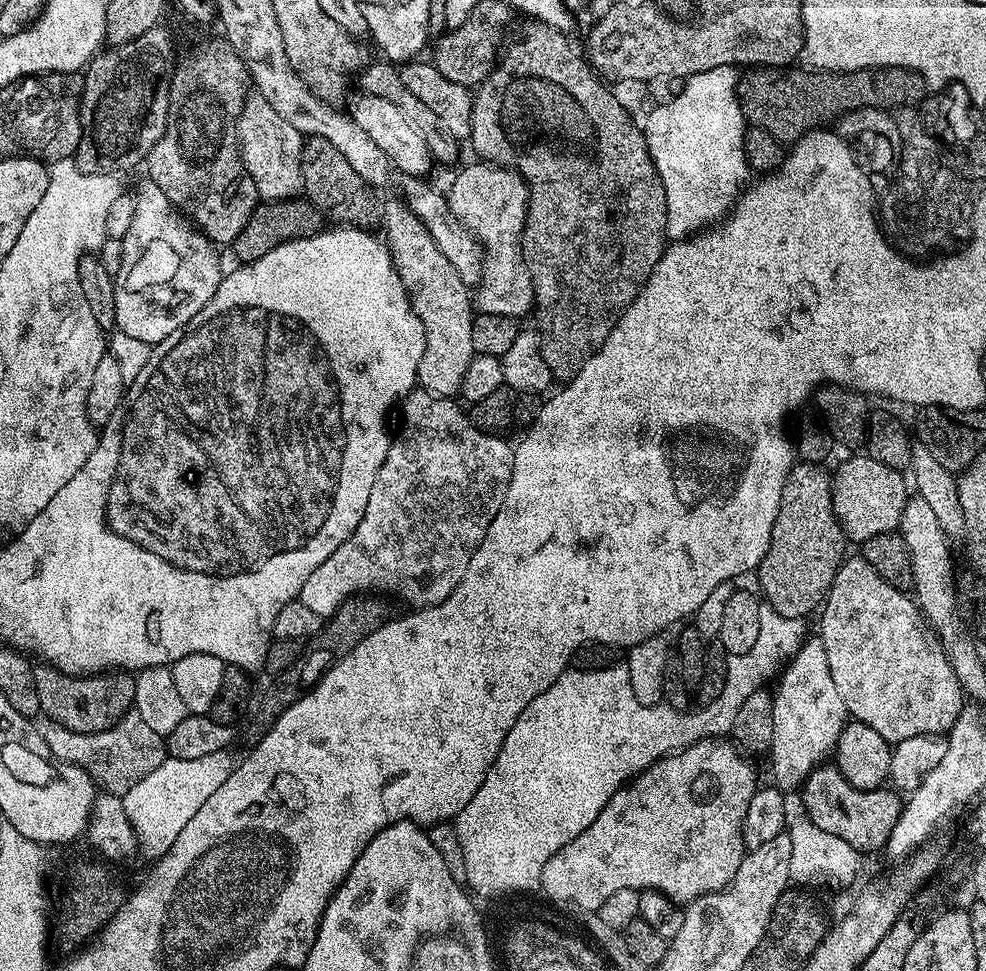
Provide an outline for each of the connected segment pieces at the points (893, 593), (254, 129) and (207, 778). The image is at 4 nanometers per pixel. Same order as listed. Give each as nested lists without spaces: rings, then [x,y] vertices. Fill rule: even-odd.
[[[849,555],[844,563],[840,565],[838,574],[832,583],[832,589],[828,591],[828,595],[825,596],[823,605],[819,609],[819,616],[820,631],[818,631],[818,637],[822,645],[825,646],[826,662],[829,664],[830,677],[833,678],[834,685],[838,688],[838,693],[841,694],[849,717],[853,721],[870,726],[870,730],[878,730],[878,734],[882,734],[882,738],[886,738],[888,743],[893,746],[906,738],[918,738],[922,734],[938,736],[947,734],[952,729],[961,712],[965,711],[966,697],[962,686],[958,682],[958,678],[954,674],[954,670],[950,666],[950,662],[944,656],[944,645],[940,643],[936,633],[929,628],[927,620],[924,619],[923,612],[920,611],[920,607],[916,605],[915,599],[908,592],[899,592],[897,588],[890,586],[890,582],[886,582],[886,578],[882,578],[882,574],[878,574],[878,570],[874,570],[874,566],[870,566],[870,562],[866,562],[863,555]]]
[[[252,94],[245,99],[238,115],[235,117],[236,136],[240,139],[238,143],[238,156],[244,165],[245,173],[252,180],[252,185],[256,187],[257,197],[261,201],[287,200],[301,195],[304,186],[304,145],[306,138],[290,122],[285,122],[282,117],[275,112],[274,106],[266,102],[258,94]]]
[[[225,750],[205,754],[203,758],[165,758],[158,770],[150,770],[146,778],[130,786],[122,799],[141,849],[145,848],[152,858],[159,858],[176,844],[186,822],[198,814],[202,802],[206,802],[206,798],[210,798],[210,794],[214,794],[214,790],[218,790],[218,786],[222,786],[232,772],[234,759],[230,753]]]

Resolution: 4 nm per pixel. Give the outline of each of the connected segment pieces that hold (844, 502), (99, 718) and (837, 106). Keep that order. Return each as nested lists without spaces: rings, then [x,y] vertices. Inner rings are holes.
[[[860,454],[849,455],[852,457],[831,473],[832,505],[845,537],[863,542],[899,529],[902,512],[910,499],[910,484],[903,471],[883,465],[869,454],[856,455]]]
[[[41,663],[33,667],[34,686],[38,690],[40,712],[48,715],[47,719],[54,724],[61,724],[75,732],[101,732],[118,723],[135,705],[134,690],[136,676],[128,670],[105,670],[91,676],[71,676],[62,668],[53,668],[51,664]]]
[[[756,66],[749,71],[752,73],[748,77],[745,75],[739,81],[739,99],[744,119],[749,125],[769,132],[784,146],[795,145],[806,133],[821,126],[831,125],[828,124],[831,120],[834,122],[842,118],[856,104],[897,104],[902,100],[916,99],[921,92],[920,79],[909,75],[908,68],[863,68],[853,72],[822,72],[796,67],[792,66],[779,72],[775,68]]]

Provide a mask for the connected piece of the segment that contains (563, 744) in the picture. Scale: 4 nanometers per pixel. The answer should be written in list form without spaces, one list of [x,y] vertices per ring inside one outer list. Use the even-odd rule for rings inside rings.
[[[767,606],[761,607],[758,614],[758,639],[754,641],[754,646],[750,650],[746,650],[746,654],[734,656],[728,660],[730,675],[722,686],[722,694],[714,703],[697,707],[697,712],[679,712],[678,709],[671,708],[668,702],[658,704],[638,702],[638,698],[634,698],[634,690],[630,690],[630,674],[623,663],[617,662],[606,670],[582,670],[575,666],[569,667],[568,671],[561,674],[554,682],[554,686],[550,686],[550,690],[538,694],[538,698],[534,698],[534,702],[530,702],[526,706],[526,710],[522,710],[522,714],[518,714],[518,722],[514,722],[514,726],[510,726],[510,734],[506,734],[506,742],[502,742],[502,750],[498,754],[498,758],[494,758],[490,770],[484,775],[482,786],[478,786],[478,794],[474,794],[474,798],[470,798],[470,802],[466,802],[464,809],[454,817],[458,842],[462,846],[462,858],[466,862],[464,876],[471,876],[472,880],[470,888],[479,888],[484,893],[498,893],[515,888],[532,888],[533,884],[540,884],[540,868],[546,866],[546,862],[550,862],[550,858],[554,858],[554,854],[558,850],[562,850],[562,846],[574,842],[574,838],[578,838],[578,834],[582,834],[582,830],[586,830],[586,826],[590,826],[590,822],[594,822],[594,818],[598,818],[598,814],[602,814],[602,806],[606,806],[606,802],[610,802],[610,798],[614,798],[614,794],[619,788],[635,780],[654,762],[658,762],[682,748],[689,748],[690,745],[697,744],[699,740],[705,738],[720,738],[731,733],[734,717],[742,707],[742,702],[746,702],[746,698],[750,698],[750,694],[761,691],[765,687],[764,683],[772,675],[775,677],[803,646],[806,639],[804,626],[806,626],[804,620],[786,618],[783,614],[778,614],[778,610]]]

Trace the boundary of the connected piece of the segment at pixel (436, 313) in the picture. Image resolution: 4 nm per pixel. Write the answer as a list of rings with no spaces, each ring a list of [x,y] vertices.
[[[397,202],[383,209],[383,224],[383,235],[392,254],[392,264],[424,327],[422,362],[416,371],[419,387],[435,396],[455,397],[466,378],[466,370],[470,370],[472,357],[477,355],[472,325],[473,293],[469,285],[458,278],[458,270],[450,266],[446,254],[438,250],[434,238],[430,238],[427,230],[403,203]]]

